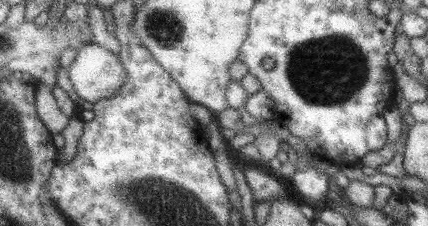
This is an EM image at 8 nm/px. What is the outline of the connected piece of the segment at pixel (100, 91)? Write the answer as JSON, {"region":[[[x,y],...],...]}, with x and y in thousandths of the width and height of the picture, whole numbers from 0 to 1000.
{"region":[[[222,190],[189,199],[157,314],[187,447],[215,460],[264,425],[292,358],[276,239]]]}

